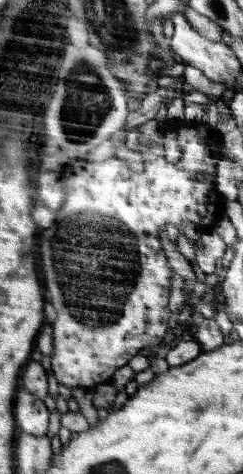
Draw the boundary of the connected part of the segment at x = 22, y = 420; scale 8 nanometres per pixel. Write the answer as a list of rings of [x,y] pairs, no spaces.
[[[23,391],[19,401],[19,425],[23,427],[23,431],[39,437],[47,433],[47,423],[49,423],[49,413],[47,407],[43,405],[43,400]]]

